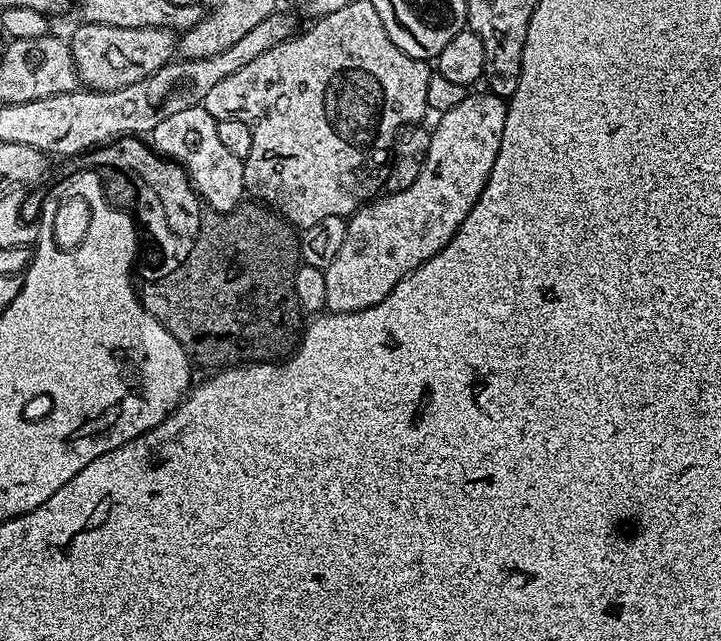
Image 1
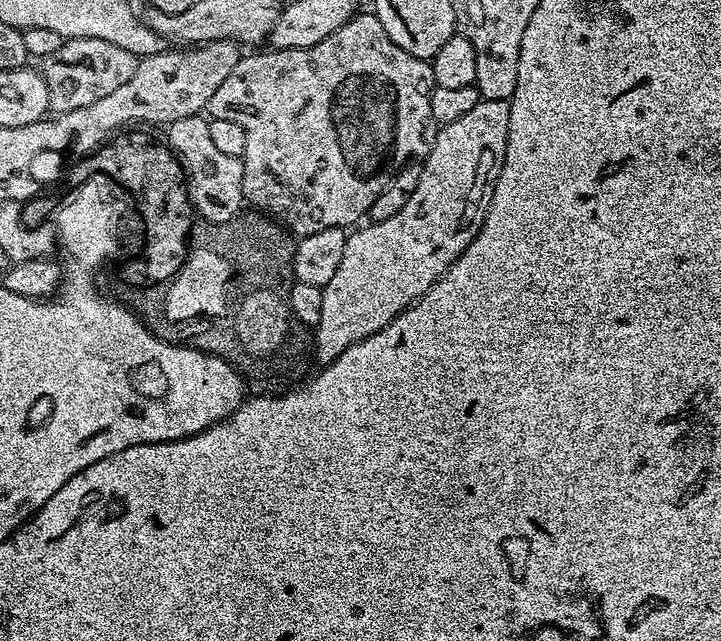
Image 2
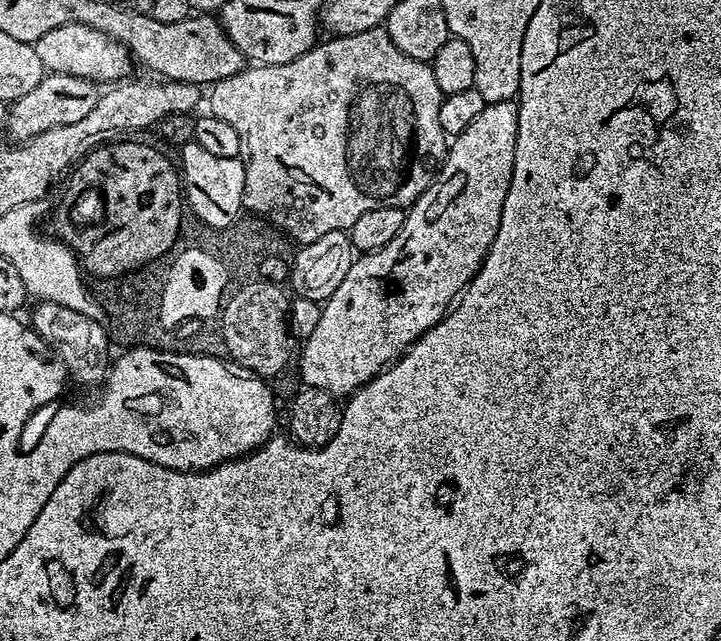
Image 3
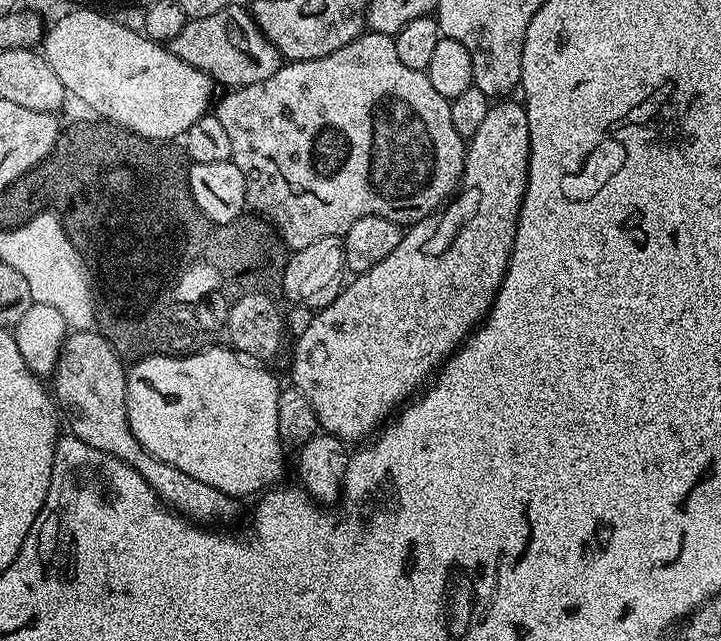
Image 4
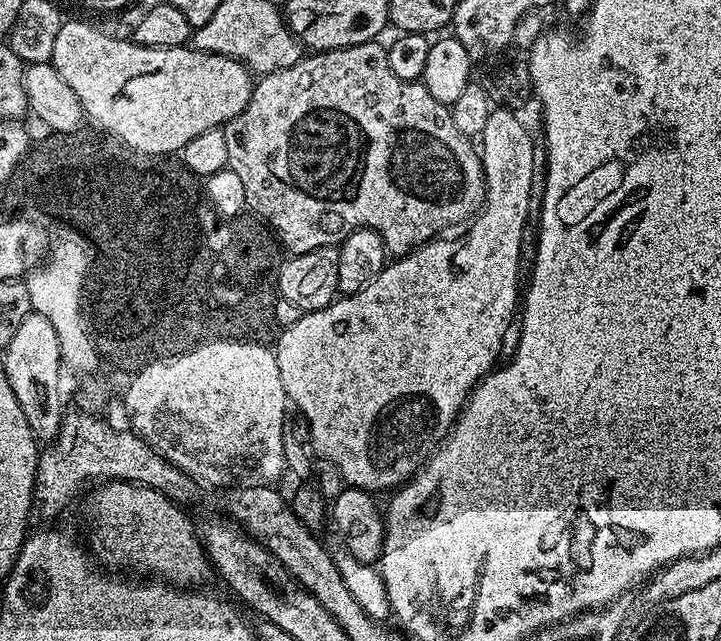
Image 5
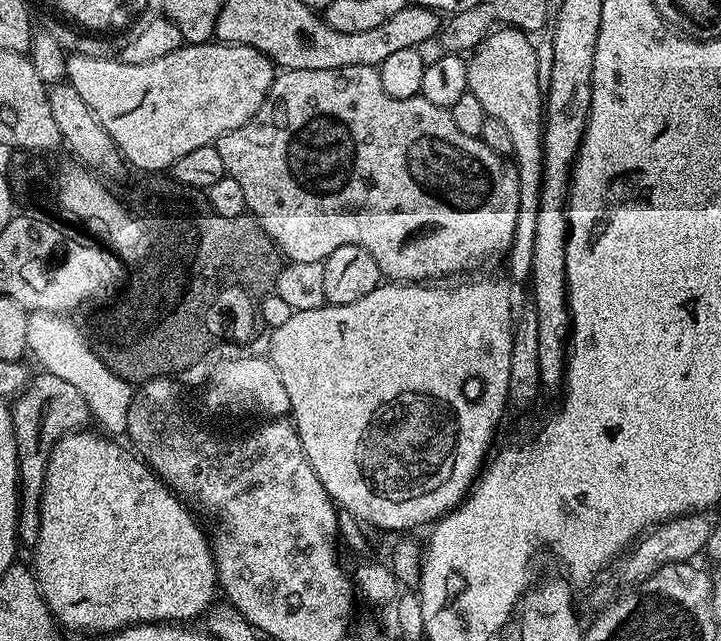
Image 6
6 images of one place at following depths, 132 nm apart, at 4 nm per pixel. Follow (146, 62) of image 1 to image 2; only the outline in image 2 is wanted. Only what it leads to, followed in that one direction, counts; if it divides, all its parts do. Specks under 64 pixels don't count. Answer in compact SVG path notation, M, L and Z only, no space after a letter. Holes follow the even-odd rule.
M85 36L65 39L64 45L55 54L43 61L42 75L48 87L51 111L63 114L90 106L98 102L98 98L106 98L106 94L130 82L137 63L138 57L130 54L130 50L122 50L122 46L114 46L114 42L102 42L102 38Z

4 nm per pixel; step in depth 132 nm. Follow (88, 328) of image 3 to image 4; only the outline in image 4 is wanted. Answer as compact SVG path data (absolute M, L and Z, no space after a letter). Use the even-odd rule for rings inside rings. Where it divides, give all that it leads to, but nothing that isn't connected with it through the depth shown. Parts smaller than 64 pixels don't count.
M73 331L65 336L54 369L54 400L66 424L68 419L68 424L72 427L69 428L71 435L86 442L86 446L94 446L94 450L102 450L137 470L160 500L167 507L180 512L185 519L208 524L211 519L228 520L234 517L238 512L237 499L222 494L216 487L191 478L190 474L185 474L160 459L155 459L144 449L142 442L134 438L126 414L126 383L116 376L122 369L115 350L99 334Z

